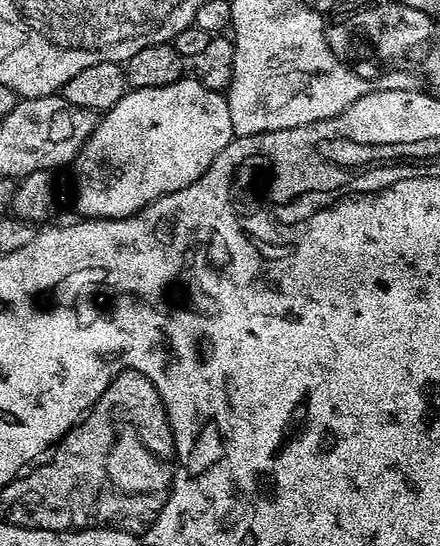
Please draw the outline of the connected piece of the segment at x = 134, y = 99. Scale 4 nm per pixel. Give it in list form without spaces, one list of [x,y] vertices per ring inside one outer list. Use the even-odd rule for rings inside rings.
[[[185,76],[174,84],[166,84],[166,88],[129,89],[128,93],[122,96],[122,100],[118,100],[118,104],[114,104],[114,108],[103,111],[94,132],[84,141],[84,146],[76,155],[76,161],[71,163],[72,182],[76,185],[76,210],[80,213],[77,215],[90,219],[125,218],[131,214],[137,214],[139,210],[146,208],[151,202],[157,202],[162,196],[166,196],[170,192],[178,192],[182,188],[194,184],[194,180],[198,180],[198,176],[202,176],[202,172],[206,172],[206,168],[210,168],[210,164],[218,156],[218,152],[222,152],[222,148],[226,148],[232,143],[233,137],[230,104],[227,97],[219,90],[206,88],[206,84],[202,84],[197,78]]]

